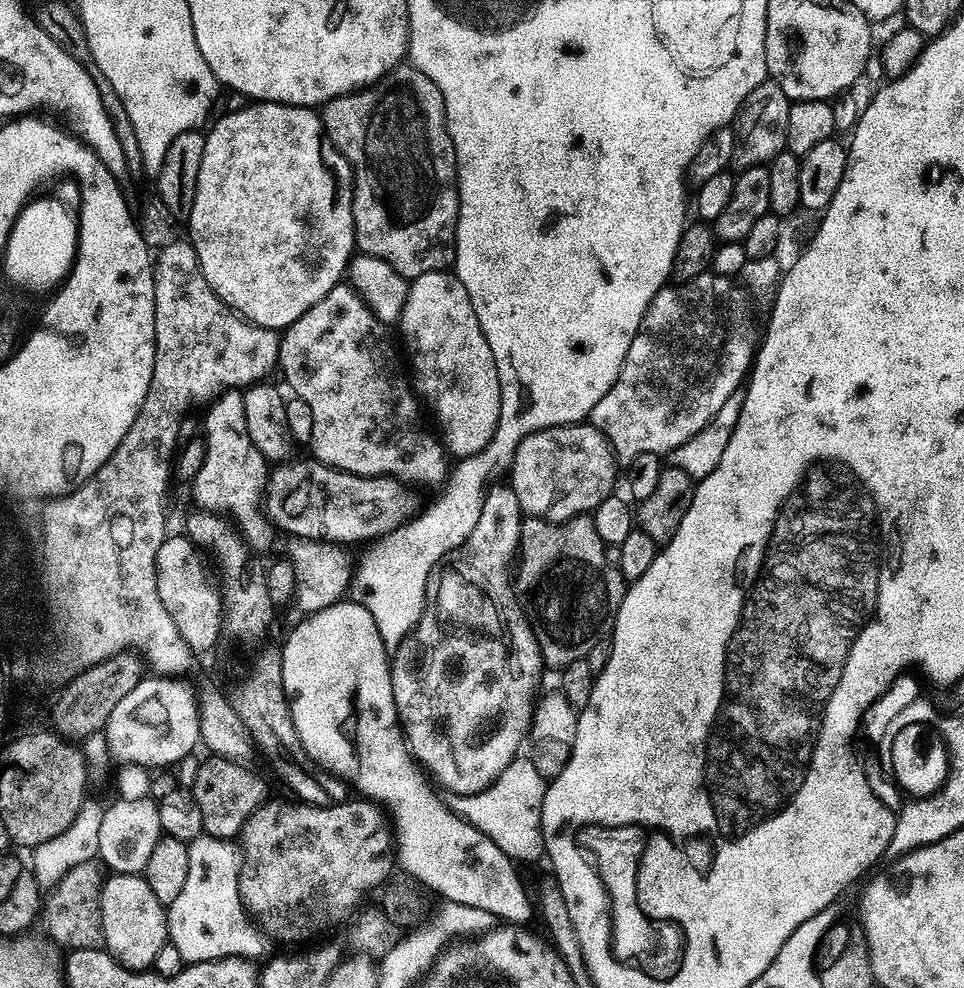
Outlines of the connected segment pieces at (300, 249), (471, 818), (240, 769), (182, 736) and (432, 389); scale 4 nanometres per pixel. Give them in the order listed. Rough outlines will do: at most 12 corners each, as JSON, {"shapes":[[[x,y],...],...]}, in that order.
{"shapes":[[[319,111],[207,129],[186,236],[210,290],[289,328],[354,256]],[[518,756],[490,787],[451,793],[452,812],[509,859],[545,853],[547,785]],[[209,755],[190,796],[203,831],[239,837],[265,799],[249,767]],[[149,675],[103,729],[147,770],[201,743],[198,692]],[[448,270],[408,286],[398,321],[445,449],[500,421],[490,342]]]}

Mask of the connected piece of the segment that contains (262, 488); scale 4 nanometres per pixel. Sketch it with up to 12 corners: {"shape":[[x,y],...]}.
{"shape":[[244,393],[207,405],[201,509],[227,514],[253,549],[269,465],[250,442]]}

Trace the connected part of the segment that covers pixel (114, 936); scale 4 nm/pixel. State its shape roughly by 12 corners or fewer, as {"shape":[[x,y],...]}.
{"shape":[[140,874],[99,885],[103,947],[148,970],[168,913]]}

